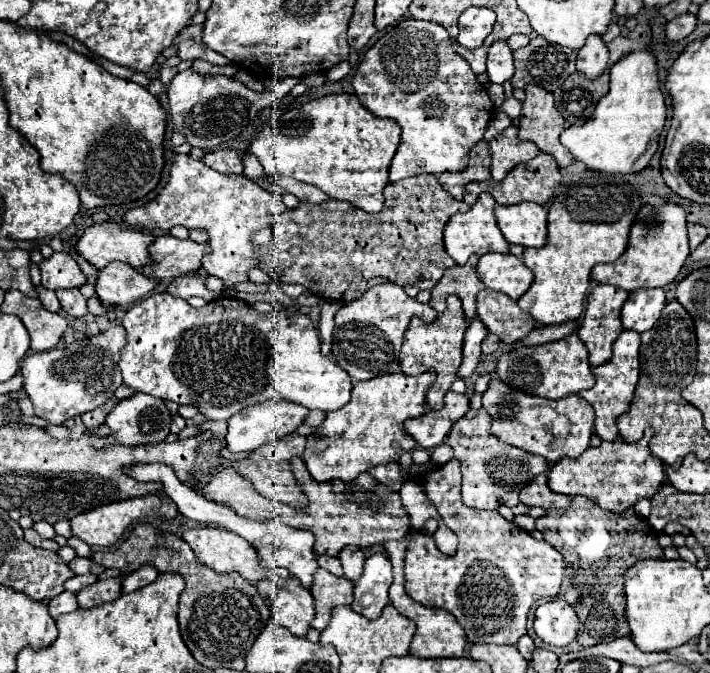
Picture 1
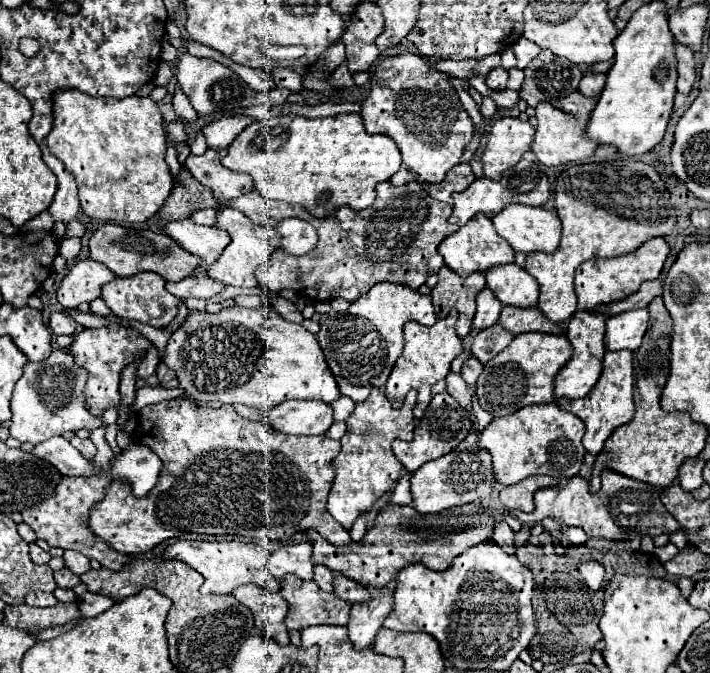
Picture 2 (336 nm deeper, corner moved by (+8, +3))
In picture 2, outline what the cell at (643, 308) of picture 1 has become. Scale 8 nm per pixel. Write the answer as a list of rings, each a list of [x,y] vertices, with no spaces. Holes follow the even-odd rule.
[[[634,309],[612,315],[606,321],[606,349],[638,349],[648,327],[648,309]]]

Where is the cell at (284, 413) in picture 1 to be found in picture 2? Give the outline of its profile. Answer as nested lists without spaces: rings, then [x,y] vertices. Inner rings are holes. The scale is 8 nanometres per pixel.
[[[284,401],[268,411],[258,409],[258,413],[262,413],[266,417],[266,421],[272,425],[272,429],[290,433],[290,435],[322,435],[334,423],[332,407],[322,401]]]

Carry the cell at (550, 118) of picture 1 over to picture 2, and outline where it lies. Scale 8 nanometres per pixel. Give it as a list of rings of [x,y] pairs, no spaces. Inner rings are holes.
[[[544,101],[536,107],[536,119],[538,119],[538,127],[534,133],[532,151],[542,165],[562,165],[562,163],[570,163],[570,161],[584,161],[594,155],[594,149],[598,145],[592,145],[592,141],[588,141],[584,137],[584,125],[578,123],[572,115],[562,113],[560,109],[556,109]]]

